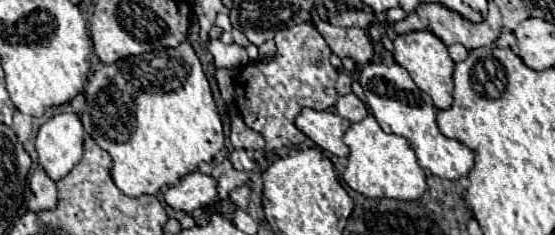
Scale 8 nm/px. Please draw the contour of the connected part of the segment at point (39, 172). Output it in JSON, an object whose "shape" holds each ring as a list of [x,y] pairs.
{"shape":[[[35,168],[31,182],[31,198],[27,202],[27,208],[31,212],[43,212],[43,210],[55,210],[57,208],[57,190],[55,190],[55,182],[51,182],[51,178],[47,178],[47,174],[43,174],[43,168]]]}

